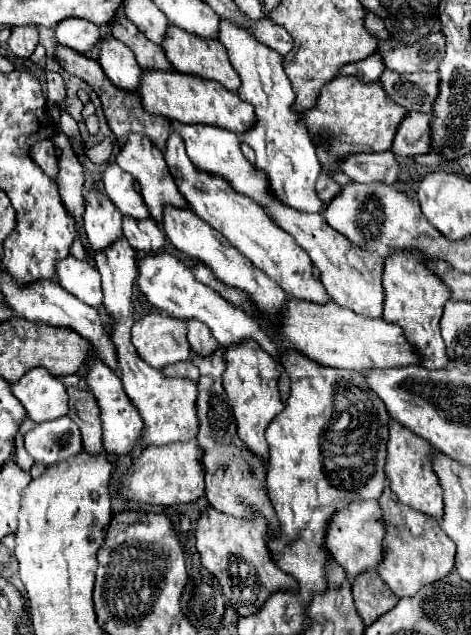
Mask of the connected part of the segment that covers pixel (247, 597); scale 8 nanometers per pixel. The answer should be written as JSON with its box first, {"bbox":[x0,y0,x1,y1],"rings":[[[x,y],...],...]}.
{"bbox":[195,507,297,617],"rings":[[[205,507],[197,519],[195,539],[197,539],[197,551],[201,557],[201,565],[213,577],[217,577],[225,599],[231,603],[231,607],[241,617],[253,615],[265,603],[271,591],[275,593],[279,589],[297,587],[295,579],[283,573],[271,561],[269,549],[265,545],[265,531],[267,531],[267,521],[255,511],[253,511],[253,517],[239,519],[239,517],[221,513],[215,507]]]}

